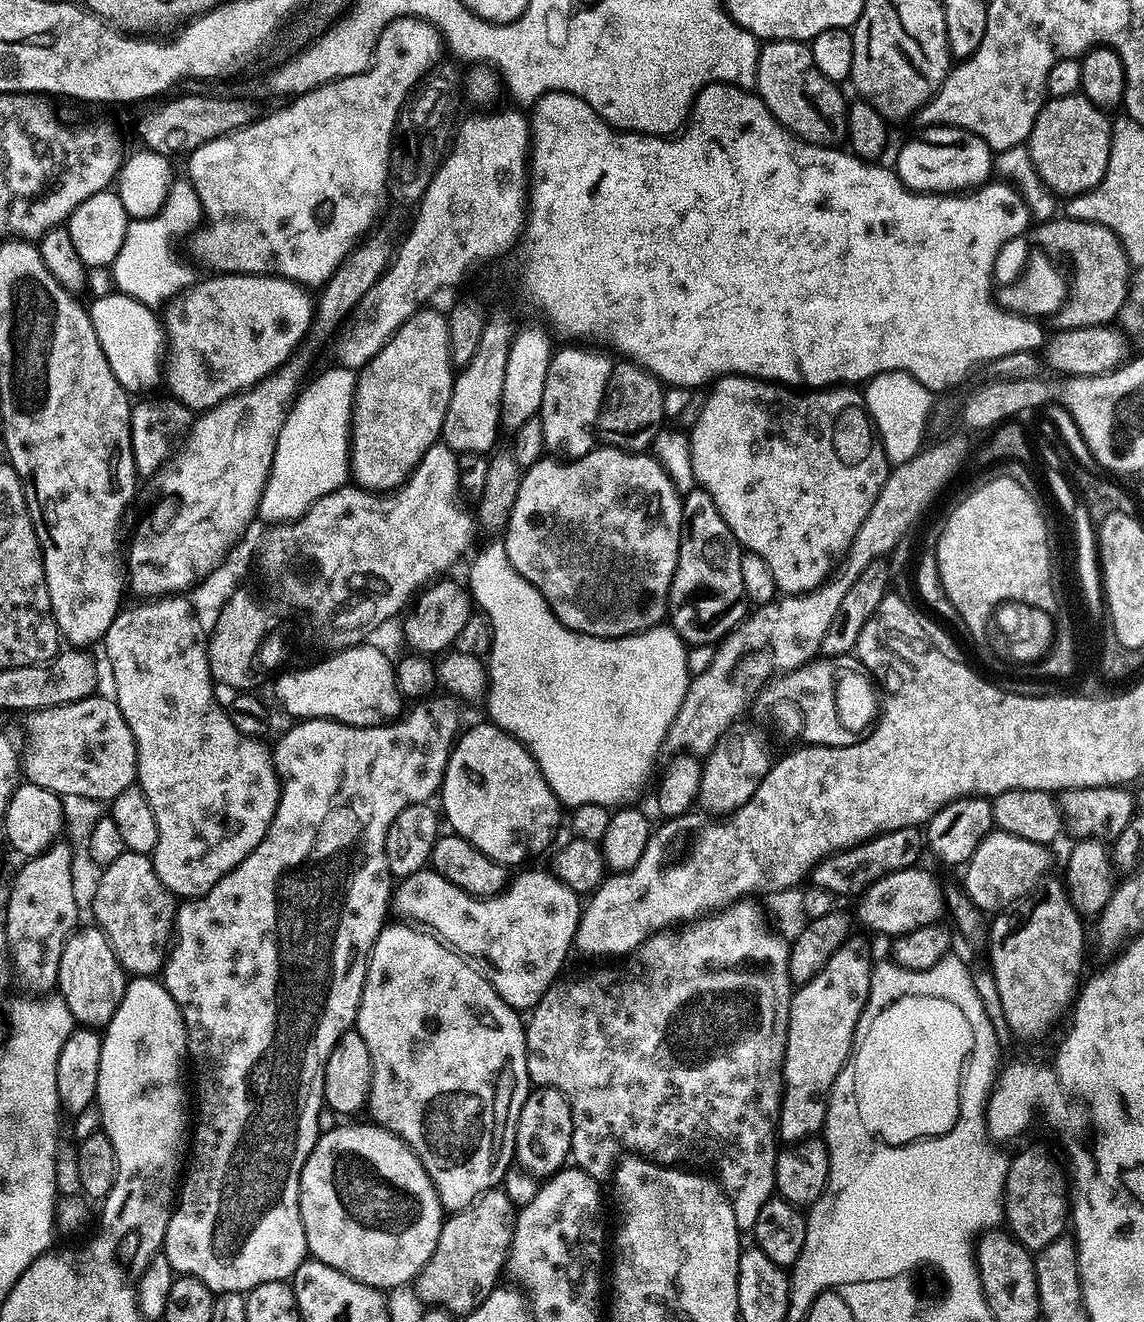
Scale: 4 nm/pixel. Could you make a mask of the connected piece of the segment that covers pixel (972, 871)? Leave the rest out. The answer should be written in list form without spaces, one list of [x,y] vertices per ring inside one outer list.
[[[999,830],[993,831],[981,842],[978,850],[974,850],[972,859],[968,861],[968,873],[964,876],[962,888],[977,907],[985,913],[996,914],[992,912],[1010,907],[1015,900],[1022,899],[1032,887],[1035,889],[1049,875],[1048,851],[1045,845],[1035,844]]]

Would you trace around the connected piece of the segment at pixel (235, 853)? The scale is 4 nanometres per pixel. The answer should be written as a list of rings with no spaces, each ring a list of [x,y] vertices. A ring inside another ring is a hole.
[[[177,594],[166,595],[163,598],[153,599],[151,602],[137,604],[137,608],[125,607],[116,613],[110,630],[103,638],[102,647],[104,647],[105,654],[108,655],[109,662],[112,663],[112,684],[116,687],[114,699],[117,706],[122,710],[122,718],[126,718],[126,722],[134,734],[138,786],[146,794],[146,798],[154,810],[154,822],[158,826],[158,842],[156,843],[156,849],[150,854],[152,865],[160,881],[169,888],[173,896],[177,898],[195,898],[208,892],[226,873],[242,864],[244,859],[258,846],[258,842],[262,842],[262,838],[274,818],[276,807],[280,801],[282,780],[274,763],[273,749],[269,745],[267,748],[262,741],[256,740],[260,738],[255,735],[241,732],[240,727],[229,718],[222,704],[220,708],[219,702],[216,701],[215,690],[217,691],[217,689],[214,687],[214,681],[208,669],[206,633],[199,624],[199,618],[196,616],[190,600],[183,595]]]

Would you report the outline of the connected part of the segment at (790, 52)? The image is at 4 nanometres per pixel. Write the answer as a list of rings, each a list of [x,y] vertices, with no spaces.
[[[774,40],[761,47],[754,91],[778,123],[808,144],[835,148],[845,143],[848,134],[848,104],[840,88],[837,81],[826,78],[826,74],[814,66],[814,54],[807,43]]]

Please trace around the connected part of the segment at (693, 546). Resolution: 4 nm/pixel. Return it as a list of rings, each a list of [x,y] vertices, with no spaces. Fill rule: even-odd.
[[[697,486],[682,500],[680,523],[680,549],[676,573],[668,591],[670,627],[685,645],[700,644],[708,636],[708,627],[727,608],[735,606],[744,596],[742,586],[742,549],[734,538],[730,526],[722,518],[718,506]]]

